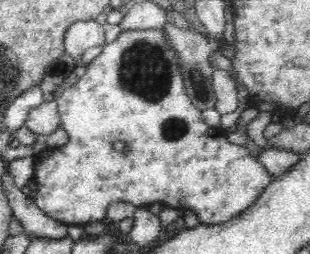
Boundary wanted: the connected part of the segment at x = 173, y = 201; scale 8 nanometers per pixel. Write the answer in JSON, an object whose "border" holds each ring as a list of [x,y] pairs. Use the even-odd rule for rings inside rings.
{"border":[[[162,28],[153,30],[125,30],[111,43],[102,45],[102,52],[94,58],[87,66],[85,73],[78,78],[76,84],[63,90],[59,94],[58,104],[61,127],[68,133],[68,142],[57,148],[48,148],[46,152],[35,155],[35,174],[33,180],[36,182],[37,190],[34,201],[36,205],[47,216],[61,221],[67,225],[84,225],[90,221],[102,221],[106,217],[107,207],[115,201],[125,201],[135,206],[149,206],[151,203],[159,202],[164,206],[179,209],[181,212],[192,209],[198,216],[200,222],[205,225],[214,225],[227,222],[237,215],[247,211],[261,193],[271,184],[275,178],[269,171],[253,157],[243,145],[231,143],[226,133],[220,131],[220,127],[213,127],[201,120],[201,109],[195,108],[189,95],[186,94],[185,81],[182,80],[177,56],[170,50],[166,36]],[[113,142],[125,142],[126,149],[117,151],[113,149]]]}

